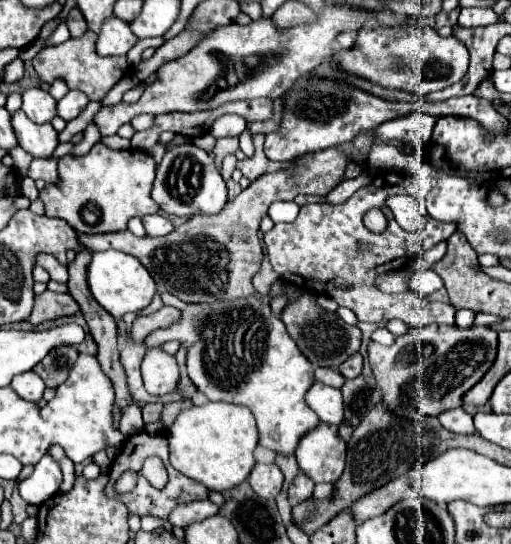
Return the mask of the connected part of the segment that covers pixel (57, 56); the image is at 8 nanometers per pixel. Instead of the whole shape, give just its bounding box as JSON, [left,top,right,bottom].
[32,29,132,101]

